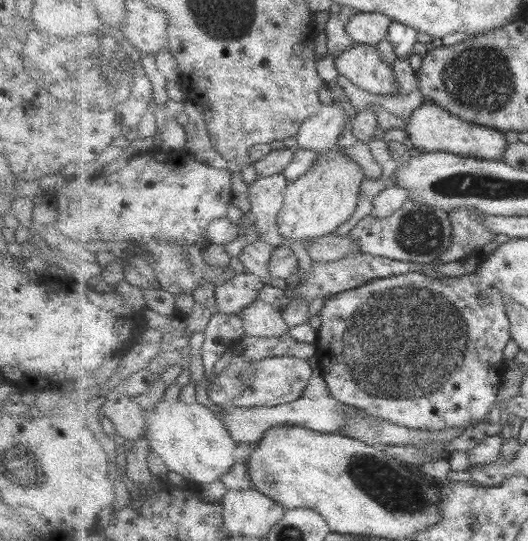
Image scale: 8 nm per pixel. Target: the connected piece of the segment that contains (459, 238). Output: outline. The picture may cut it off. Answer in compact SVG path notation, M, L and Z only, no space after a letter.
M455 208L448 214L451 218L451 225L453 225L454 238L451 248L445 250L439 260L431 263L433 268L448 262L457 262L470 255L473 256L485 244L497 238L497 234L493 234L483 224L486 215L475 208Z

